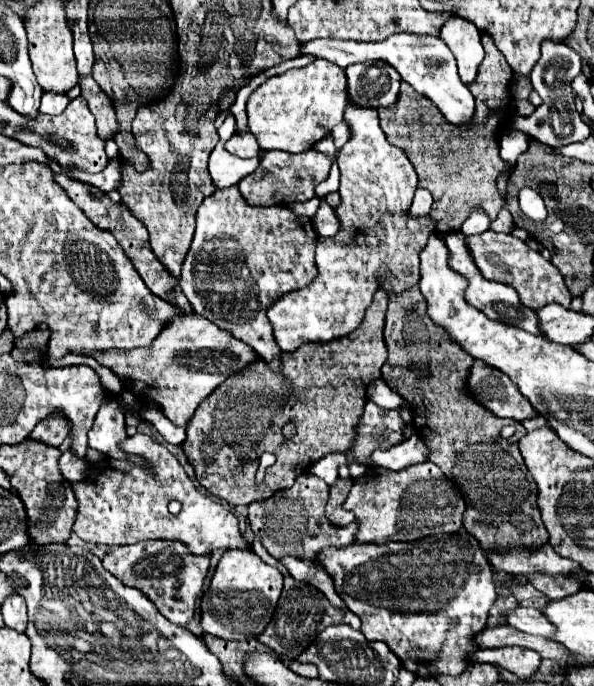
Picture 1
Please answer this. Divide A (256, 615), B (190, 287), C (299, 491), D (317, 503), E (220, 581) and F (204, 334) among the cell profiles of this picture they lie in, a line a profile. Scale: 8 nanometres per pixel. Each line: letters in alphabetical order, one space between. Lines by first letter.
A E
B
C D
F

